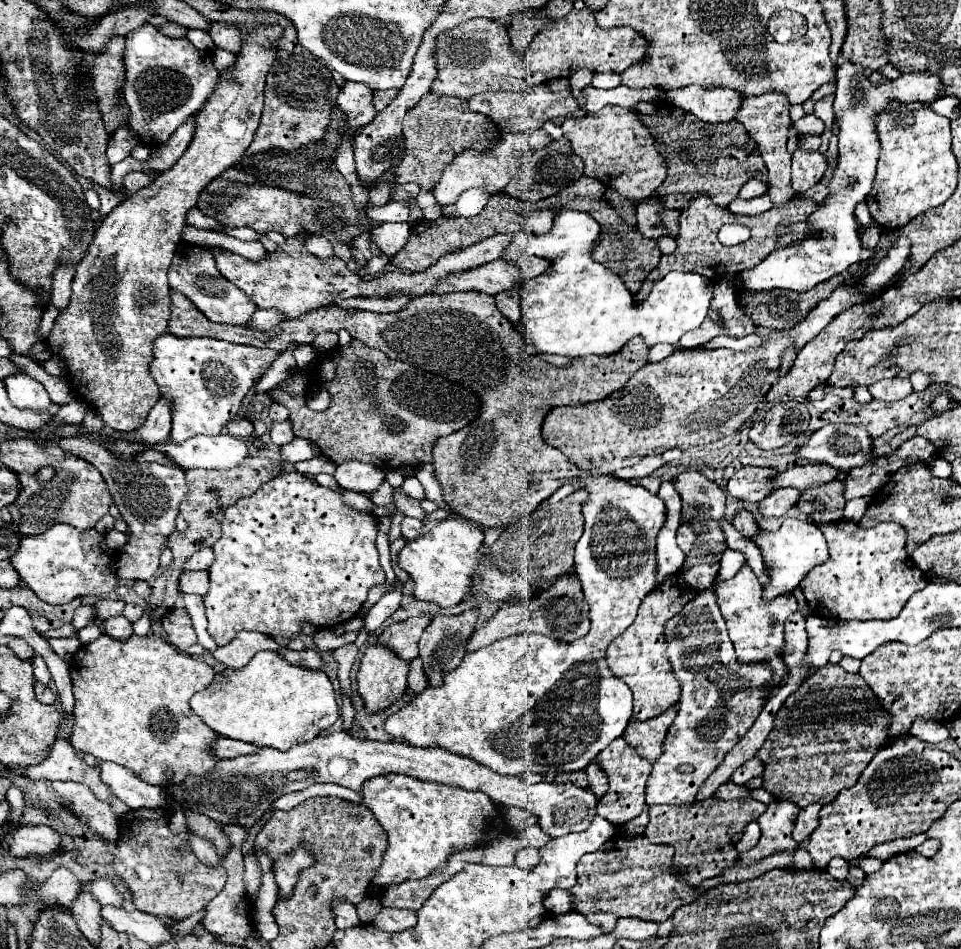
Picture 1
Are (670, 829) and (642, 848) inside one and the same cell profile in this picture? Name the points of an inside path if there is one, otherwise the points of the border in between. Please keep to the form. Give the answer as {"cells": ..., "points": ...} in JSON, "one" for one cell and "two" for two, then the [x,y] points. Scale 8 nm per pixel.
{"cells":"two","points":[[644,835],[653,844],[671,845],[675,849],[673,866],[675,866],[675,868],[678,870]]}

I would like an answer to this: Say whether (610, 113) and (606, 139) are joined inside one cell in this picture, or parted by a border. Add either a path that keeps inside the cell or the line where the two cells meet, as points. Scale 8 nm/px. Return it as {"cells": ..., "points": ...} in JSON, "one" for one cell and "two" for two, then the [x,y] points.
{"cells":"one","points":[[608,126]]}

